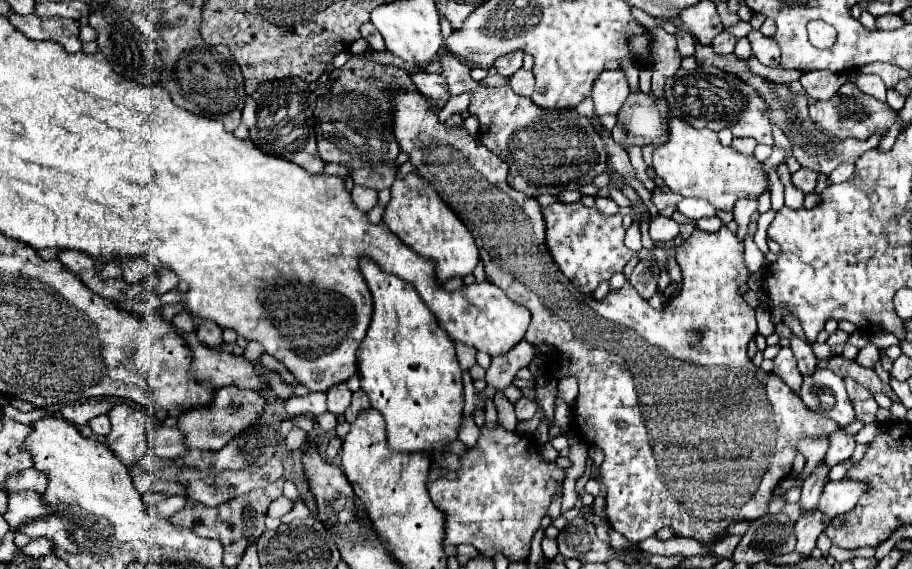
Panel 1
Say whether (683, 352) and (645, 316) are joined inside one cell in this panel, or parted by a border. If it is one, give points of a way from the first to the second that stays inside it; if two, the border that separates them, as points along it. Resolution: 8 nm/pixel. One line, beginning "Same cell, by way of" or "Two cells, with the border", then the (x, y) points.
Same cell, by way of (662, 337)

